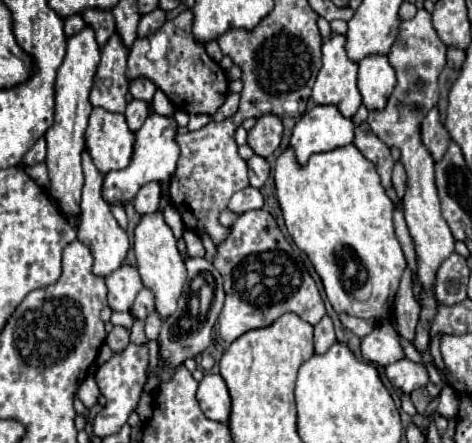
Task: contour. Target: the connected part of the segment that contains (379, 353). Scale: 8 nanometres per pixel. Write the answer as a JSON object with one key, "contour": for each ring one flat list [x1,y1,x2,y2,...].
{"contour":[[391,324,375,326,371,334,361,338,361,354,365,360,387,366,401,358,405,358,403,348,399,344,399,334]]}

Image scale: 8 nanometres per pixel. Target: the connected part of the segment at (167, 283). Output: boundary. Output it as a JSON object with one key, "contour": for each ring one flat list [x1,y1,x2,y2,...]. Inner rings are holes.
{"contour":[[161,212,141,218,141,222,135,228,133,248,135,248,135,256,137,256,137,270,139,270,141,282,145,288,149,288,153,292,155,310,161,316,161,320,167,320,177,310,177,300,185,288,187,272,185,272,185,264,177,250,177,240,175,240,171,228,165,224]]}

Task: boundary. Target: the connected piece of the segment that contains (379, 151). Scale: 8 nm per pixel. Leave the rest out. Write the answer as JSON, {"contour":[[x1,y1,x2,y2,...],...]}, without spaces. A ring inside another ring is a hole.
{"contour":[[361,124,355,128,355,148,359,148,359,152,363,152,363,156,367,156,367,160,371,160,381,176,381,184,383,188,391,186,391,172,393,172,393,158,389,154,387,144,383,144,369,128,369,124]]}

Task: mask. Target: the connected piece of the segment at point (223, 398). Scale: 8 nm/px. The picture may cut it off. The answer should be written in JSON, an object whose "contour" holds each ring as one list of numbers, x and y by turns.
{"contour":[[205,374,203,376,203,380,199,382,197,400,207,418,219,420,225,424,229,422,231,398,229,398,225,380,221,378,221,374]]}

